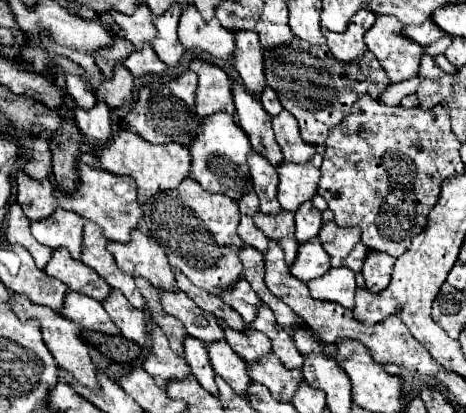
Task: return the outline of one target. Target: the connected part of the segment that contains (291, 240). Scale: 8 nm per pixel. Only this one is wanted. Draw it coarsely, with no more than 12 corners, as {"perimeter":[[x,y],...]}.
{"perimeter":[[289,211],[283,217],[255,215],[255,225],[295,263],[299,241]]}

